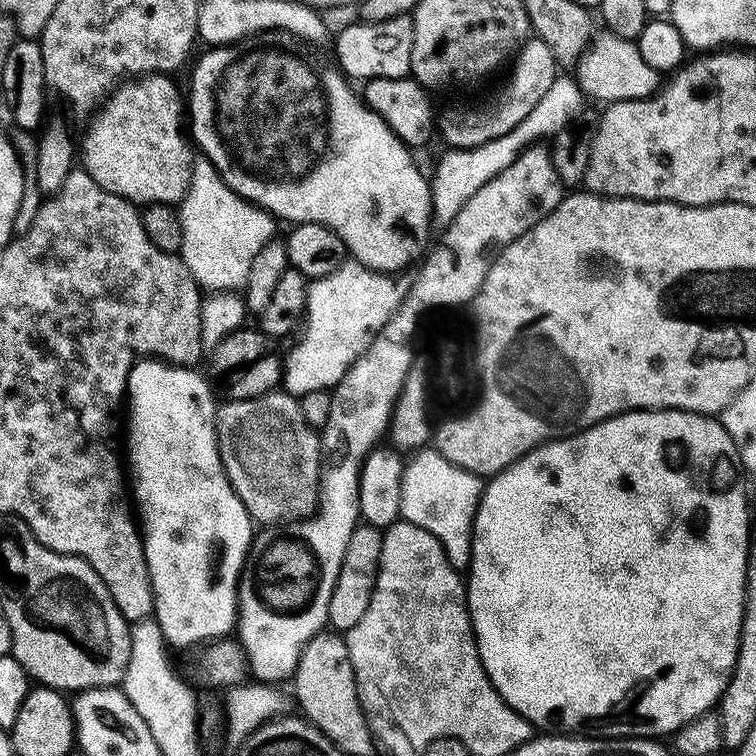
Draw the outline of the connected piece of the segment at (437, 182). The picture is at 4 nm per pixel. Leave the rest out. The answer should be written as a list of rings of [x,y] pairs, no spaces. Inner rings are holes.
[[[568,74],[557,75],[554,86],[550,86],[550,90],[542,94],[538,106],[534,106],[534,110],[530,110],[530,114],[526,114],[526,118],[522,118],[522,122],[518,122],[514,130],[482,146],[448,150],[448,153],[436,164],[436,177],[433,175],[430,180],[435,219],[439,223],[441,220],[441,225],[446,226],[454,218],[454,214],[458,214],[458,210],[462,210],[462,206],[466,206],[466,202],[474,198],[474,194],[478,194],[478,190],[482,190],[486,182],[490,182],[490,178],[502,174],[502,170],[506,170],[506,166],[516,161],[524,149],[543,141],[540,140],[543,136],[551,138],[557,132],[561,132],[565,124],[581,111],[580,100],[582,101],[582,93],[575,79]]]

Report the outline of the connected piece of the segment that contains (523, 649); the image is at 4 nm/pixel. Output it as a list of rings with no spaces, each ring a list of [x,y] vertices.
[[[658,408],[623,412],[584,432],[550,440],[485,483],[472,527],[472,557],[466,569],[468,621],[490,682],[519,716],[526,717],[537,729],[559,730],[564,734],[666,738],[687,729],[691,720],[719,705],[733,674],[739,646],[750,551],[748,496],[740,474],[740,452],[716,416]]]

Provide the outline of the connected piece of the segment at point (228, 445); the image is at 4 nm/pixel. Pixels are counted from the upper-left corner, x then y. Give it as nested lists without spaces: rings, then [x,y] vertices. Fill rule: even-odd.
[[[273,390],[264,393],[262,396],[250,398],[249,400],[228,400],[221,403],[216,413],[216,441],[220,444],[220,461],[224,464],[224,473],[228,476],[229,482],[232,483],[232,488],[238,494],[242,506],[246,506],[246,510],[253,521],[260,523],[261,520],[264,524],[272,524],[275,520],[280,520],[283,516],[290,515],[295,508],[300,508],[303,504],[310,503],[311,500],[313,503],[320,486],[320,470],[322,467],[320,458],[320,432],[315,427],[307,424],[297,397],[290,396],[283,390]]]

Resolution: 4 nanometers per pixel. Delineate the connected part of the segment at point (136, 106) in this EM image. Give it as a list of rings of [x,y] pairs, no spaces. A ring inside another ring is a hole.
[[[149,74],[139,78],[129,79],[121,83],[116,91],[104,101],[102,107],[91,117],[92,125],[88,128],[88,137],[84,140],[84,164],[83,167],[92,175],[94,182],[122,198],[131,200],[137,206],[147,206],[150,204],[170,204],[179,205],[184,199],[189,186],[191,185],[192,167],[194,163],[193,145],[190,143],[189,133],[186,131],[186,100],[180,96],[180,88],[175,84],[173,77],[168,74]]]

